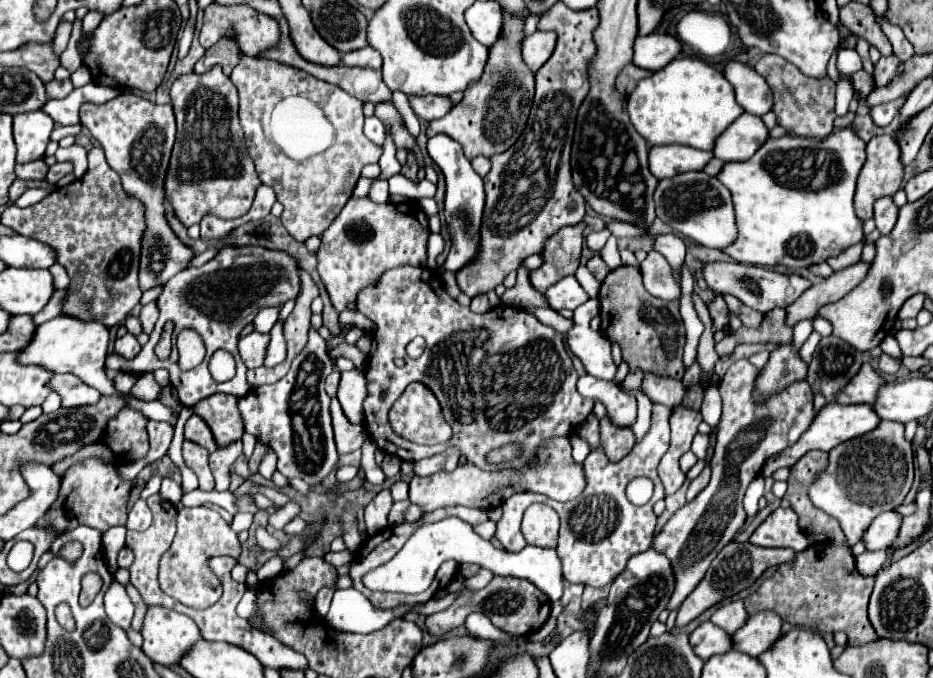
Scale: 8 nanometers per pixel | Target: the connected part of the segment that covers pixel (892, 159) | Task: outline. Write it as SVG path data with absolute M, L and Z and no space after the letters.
M880 134L870 140L870 146L866 148L866 162L858 174L856 182L856 196L854 196L854 210L860 220L872 218L872 204L880 196L892 196L904 178L904 166L900 160L900 150L898 150L898 140L894 134Z

